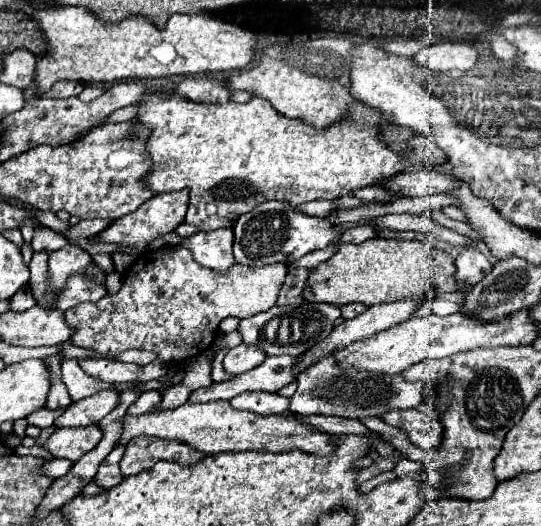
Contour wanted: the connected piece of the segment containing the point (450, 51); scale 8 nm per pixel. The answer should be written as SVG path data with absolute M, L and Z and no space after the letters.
M464 40L436 42L414 56L416 64L422 64L434 72L448 72L454 68L466 72L476 64L476 60L478 60L476 48Z

